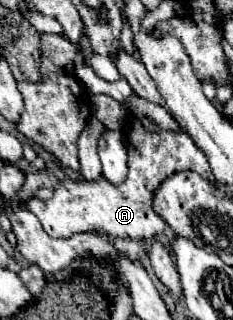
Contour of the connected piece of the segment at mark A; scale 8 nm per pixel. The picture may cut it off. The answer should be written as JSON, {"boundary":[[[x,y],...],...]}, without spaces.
{"boundary":[[[133,118],[127,128],[129,140],[129,174],[127,180],[119,186],[111,186],[105,178],[99,182],[79,182],[69,180],[57,164],[46,165],[49,174],[61,178],[63,186],[55,188],[53,198],[39,200],[31,198],[27,202],[17,202],[17,206],[25,206],[25,210],[33,212],[43,230],[51,238],[69,238],[79,232],[97,232],[115,238],[131,238],[131,240],[149,240],[155,234],[161,234],[167,224],[161,216],[153,212],[153,194],[159,184],[179,170],[195,170],[203,178],[215,182],[209,162],[188,134],[175,134],[161,130],[149,118]]]}

